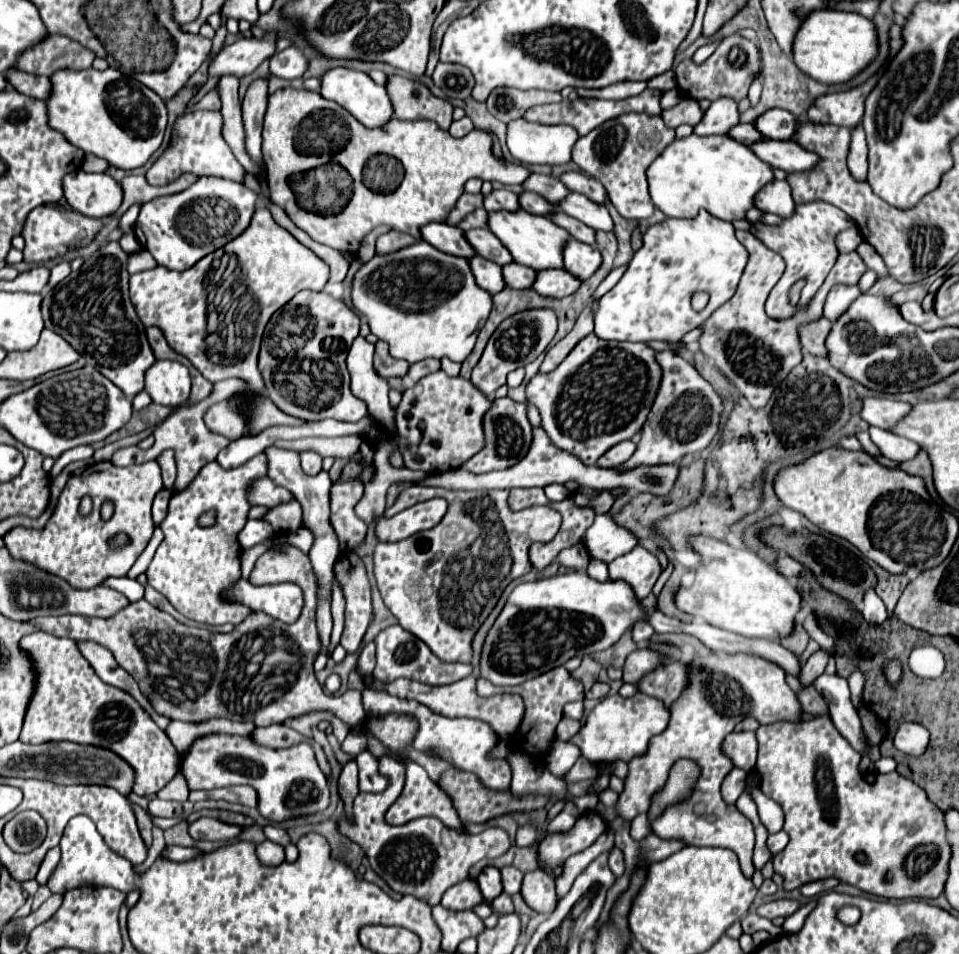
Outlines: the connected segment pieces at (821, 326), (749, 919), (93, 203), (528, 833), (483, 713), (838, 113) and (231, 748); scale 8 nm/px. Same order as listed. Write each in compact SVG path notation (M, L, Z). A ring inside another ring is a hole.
M822 317L816 323L804 325L800 327L800 341L802 341L802 349L812 353L812 355L820 355L820 357L828 357L828 349L826 349L826 337L828 331L832 331L832 323Z
M748 913L748 915L742 919L742 929L744 929L744 933L750 933L750 935L756 933L756 931L760 931L760 929L768 931L772 937L782 935L782 927L774 927L770 919L758 917L756 913Z
M82 169L64 177L64 197L74 211L106 219L112 217L122 203L122 187L108 173L86 173Z
M532 825L518 827L518 833L516 833L516 845L518 847L528 847L534 843L534 839L536 839L536 829Z
M470 675L466 679L460 679L456 683L450 685L442 685L442 687L434 687L434 685L424 685L412 679L396 679L388 685L380 685L376 681L370 681L372 687L376 689L386 689L390 695L402 697L402 699L416 699L422 705L430 707L432 711L444 715L444 717L472 717L472 719L482 719L486 721L504 741L512 739L522 723L524 717L524 701L520 695L492 695L492 697L480 697L476 695L476 677Z
M864 83L862 87L844 91L844 93L832 93L816 99L816 103L808 111L808 119L812 123L832 123L840 127L854 129L864 115L864 101L870 93L870 83Z
M208 735L198 739L182 761L182 773L190 789L220 789L232 785L250 785L258 793L258 811L266 819L294 819L314 815L330 805L328 781L318 767L308 743L288 749L268 749L236 735Z

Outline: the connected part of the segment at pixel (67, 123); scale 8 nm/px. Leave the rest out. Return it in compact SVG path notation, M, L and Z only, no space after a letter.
M92 67L86 71L56 71L50 79L54 85L50 99L46 101L50 127L62 131L66 139L72 145L80 147L84 153L98 155L118 169L136 169L142 167L152 157L152 153L162 145L168 119L166 105L152 89L144 87L140 81L126 77L114 67L108 67L106 71L96 71Z

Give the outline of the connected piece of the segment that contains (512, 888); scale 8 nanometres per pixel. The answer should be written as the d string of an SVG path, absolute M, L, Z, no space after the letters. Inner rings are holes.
M504 867L502 871L502 885L504 885L504 893L506 895L516 895L520 891L520 883L522 883L522 871L518 871L516 867Z

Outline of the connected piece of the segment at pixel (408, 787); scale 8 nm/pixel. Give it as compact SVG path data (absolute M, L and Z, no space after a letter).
M406 759L406 785L404 785L404 791L400 795L400 799L396 799L396 803L388 809L386 813L386 821L390 825L404 825L406 821L410 819L418 819L418 817L426 817L426 815L432 815L432 817L438 817L446 827L450 829L456 829L456 831L464 831L464 825L462 825L462 819L458 817L458 811L454 809L452 805L452 799L450 795L446 795L442 791L442 787L432 781L428 777L428 773L416 765L412 759Z

